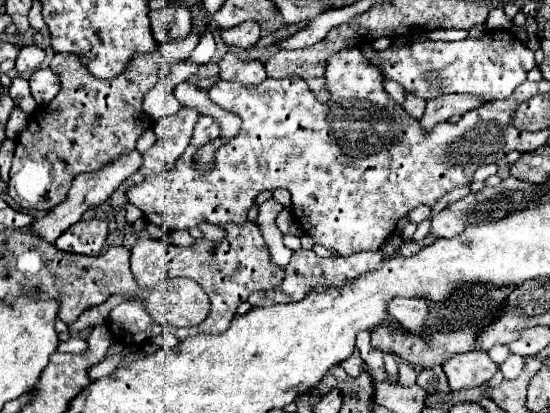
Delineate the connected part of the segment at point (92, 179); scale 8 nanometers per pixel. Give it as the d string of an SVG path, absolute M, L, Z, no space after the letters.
M133 150L131 154L125 154L125 156L117 158L117 160L113 160L109 166L101 168L101 170L95 172L95 174L77 174L77 176L73 178L73 182L71 182L71 188L69 188L69 194L67 194L65 202L61 202L61 204L55 206L53 210L49 210L45 218L35 220L35 224L31 224L31 230L33 230L37 236L41 236L43 240L49 240L49 242L53 244L69 226L73 226L75 222L81 220L81 214L83 214L85 210L103 204L103 202L119 188L119 184L121 184L125 178L129 178L131 174L135 174L135 172L139 170L139 166L141 166L141 154L139 154L137 150Z

